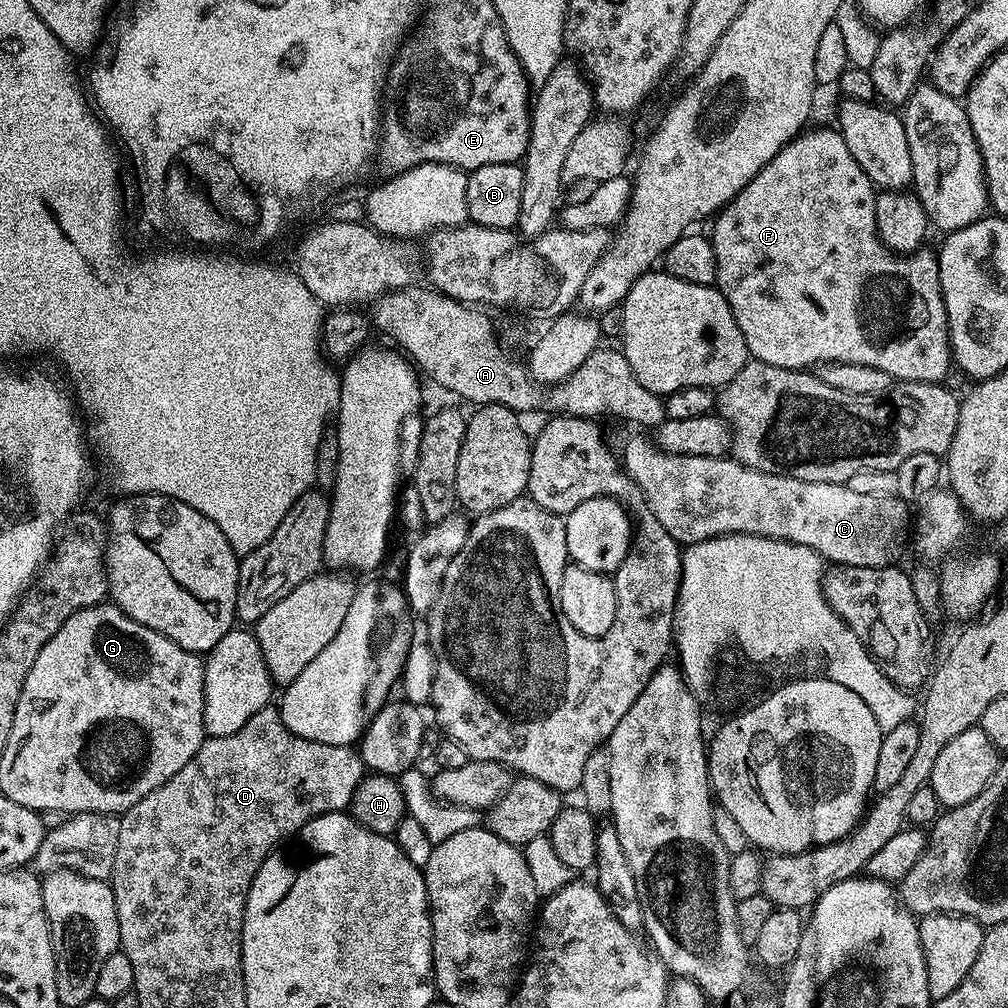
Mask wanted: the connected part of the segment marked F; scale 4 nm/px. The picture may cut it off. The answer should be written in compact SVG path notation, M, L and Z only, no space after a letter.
M809 127L788 141L788 145L777 154L749 184L738 193L732 201L720 209L714 217L710 239L714 246L716 258L715 287L726 298L734 318L738 322L738 330L742 330L742 338L748 347L751 359L761 360L770 366L779 368L811 369L821 364L841 364L850 362L858 366L874 366L874 370L886 370L893 381L909 384L939 384L945 378L948 367L953 367L952 345L948 342L948 319L944 295L940 289L940 261L937 253L917 250L911 254L897 254L880 241L876 233L876 193L872 179L862 170L850 154L850 146L846 146L844 136L835 127Z

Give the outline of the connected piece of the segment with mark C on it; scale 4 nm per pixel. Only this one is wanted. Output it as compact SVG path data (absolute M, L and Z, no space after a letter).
M632 436L625 442L622 467L642 490L648 511L654 514L654 518L658 518L658 522L662 522L666 534L670 534L670 538L682 546L697 544L711 536L750 534L789 540L798 546L810 546L810 550L833 565L887 568L899 561L896 559L904 543L907 540L909 543L910 508L897 495L858 494L850 490L847 484L802 482L802 478L759 472L728 456L672 456L669 452L663 452L659 444L649 437L648 440L644 436Z

